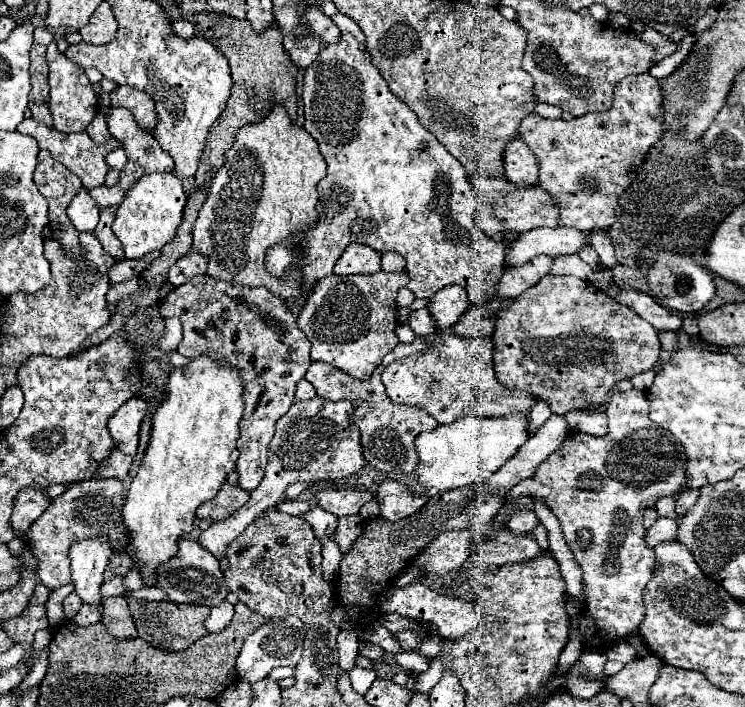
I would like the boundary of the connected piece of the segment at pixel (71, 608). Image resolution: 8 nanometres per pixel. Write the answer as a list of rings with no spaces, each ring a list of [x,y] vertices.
[[[73,592],[63,599],[63,613],[67,619],[73,619],[79,611],[79,607],[83,605],[83,601],[79,599],[79,595]]]

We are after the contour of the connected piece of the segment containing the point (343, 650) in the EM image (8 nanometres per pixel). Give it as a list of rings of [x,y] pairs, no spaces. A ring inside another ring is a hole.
[[[345,629],[345,631],[339,631],[339,637],[337,637],[337,649],[339,649],[339,657],[341,657],[341,669],[345,673],[349,673],[353,667],[355,667],[355,657],[357,657],[357,635],[353,629]]]

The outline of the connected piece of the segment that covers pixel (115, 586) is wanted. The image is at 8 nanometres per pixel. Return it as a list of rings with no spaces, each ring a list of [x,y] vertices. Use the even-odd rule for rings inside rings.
[[[117,575],[117,577],[113,577],[111,581],[103,583],[103,587],[101,587],[103,599],[115,597],[115,595],[123,595],[123,591],[125,591],[125,587],[123,587],[123,575]]]

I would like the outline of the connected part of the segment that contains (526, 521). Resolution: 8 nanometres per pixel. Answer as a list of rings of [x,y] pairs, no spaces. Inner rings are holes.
[[[519,509],[511,521],[509,521],[509,529],[513,535],[521,535],[521,533],[531,533],[535,527],[537,527],[537,517],[533,511],[527,511],[527,509]]]

